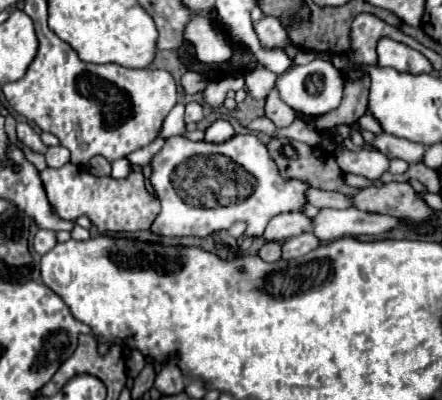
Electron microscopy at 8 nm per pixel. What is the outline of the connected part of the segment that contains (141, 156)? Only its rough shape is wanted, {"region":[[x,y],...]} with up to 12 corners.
{"region":[[155,139],[151,145],[131,153],[133,165],[143,167],[159,153],[165,139]]}

